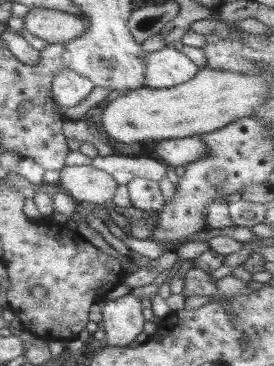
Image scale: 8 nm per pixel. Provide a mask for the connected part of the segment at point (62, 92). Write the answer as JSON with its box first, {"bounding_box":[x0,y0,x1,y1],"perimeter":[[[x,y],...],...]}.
{"bounding_box":[51,69,93,108],"perimeter":[[[70,69],[56,73],[51,82],[52,99],[61,108],[79,105],[93,91],[93,83],[87,77],[79,75]]]}

